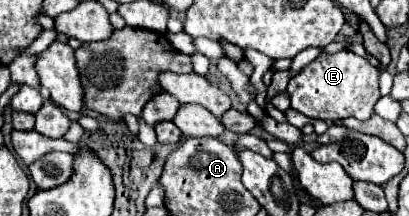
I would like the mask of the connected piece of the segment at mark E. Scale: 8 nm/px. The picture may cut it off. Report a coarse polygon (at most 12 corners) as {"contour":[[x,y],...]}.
{"contour":[[321,53],[287,87],[311,119],[369,119],[379,67]]}

